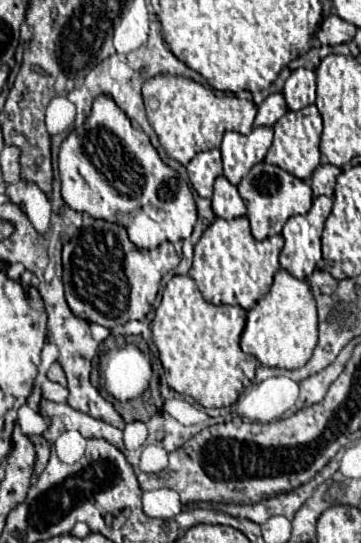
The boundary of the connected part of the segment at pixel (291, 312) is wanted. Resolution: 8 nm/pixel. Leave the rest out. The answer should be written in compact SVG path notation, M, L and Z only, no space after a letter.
M285 269L277 271L269 293L247 311L247 325L241 335L241 349L267 367L303 367L317 345L317 307L305 281Z

